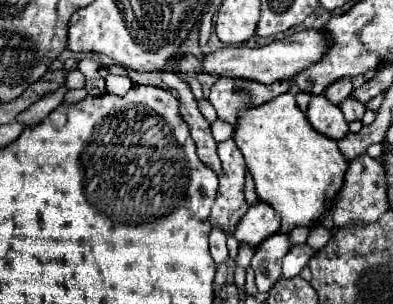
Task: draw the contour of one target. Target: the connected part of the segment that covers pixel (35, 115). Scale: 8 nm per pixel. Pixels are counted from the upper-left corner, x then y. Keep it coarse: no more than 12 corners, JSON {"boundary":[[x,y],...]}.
{"boundary":[[67,84],[47,92],[39,102],[17,116],[19,122],[37,124],[67,94]]}

